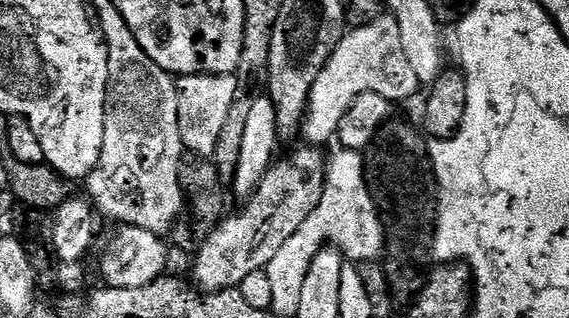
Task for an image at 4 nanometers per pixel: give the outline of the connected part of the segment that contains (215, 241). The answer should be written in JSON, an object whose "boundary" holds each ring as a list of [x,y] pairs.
{"boundary":[[[305,147],[301,157],[294,161],[278,160],[270,165],[257,190],[242,204],[245,206],[241,213],[226,216],[217,230],[200,242],[201,250],[193,265],[192,280],[202,290],[239,287],[247,275],[260,273],[268,267],[279,247],[303,227],[307,215],[311,215],[319,199],[323,199],[327,157],[321,153],[324,152],[320,148]]]}

